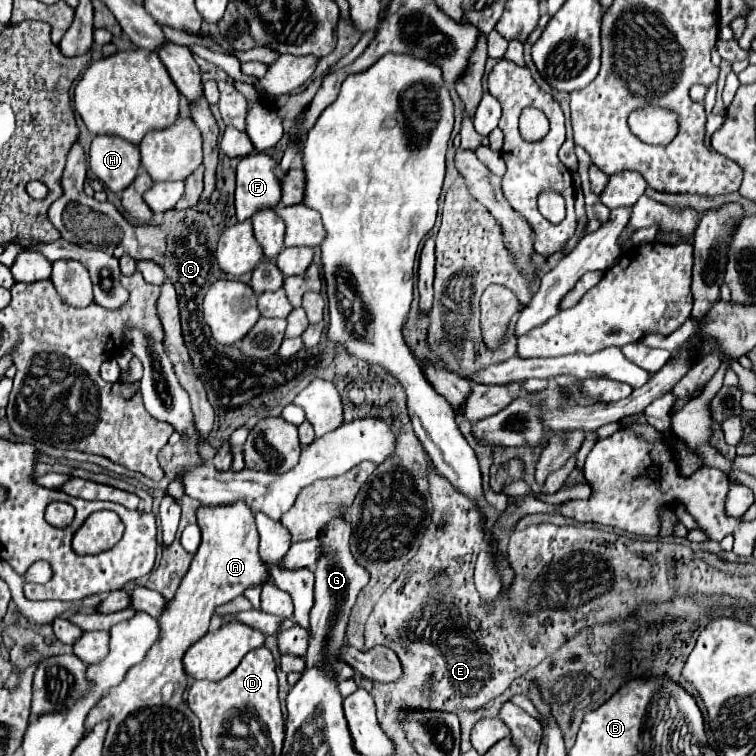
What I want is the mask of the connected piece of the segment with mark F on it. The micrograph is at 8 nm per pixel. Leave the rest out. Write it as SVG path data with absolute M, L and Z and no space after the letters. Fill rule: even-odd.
M250 154L240 160L236 172L236 218L244 222L252 214L280 204L280 178L272 172L274 160L266 154Z

